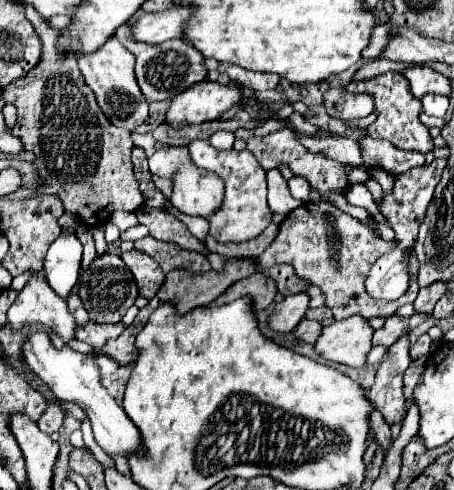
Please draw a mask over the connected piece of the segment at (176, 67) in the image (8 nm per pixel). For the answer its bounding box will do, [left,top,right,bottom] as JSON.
[116,19,208,101]

